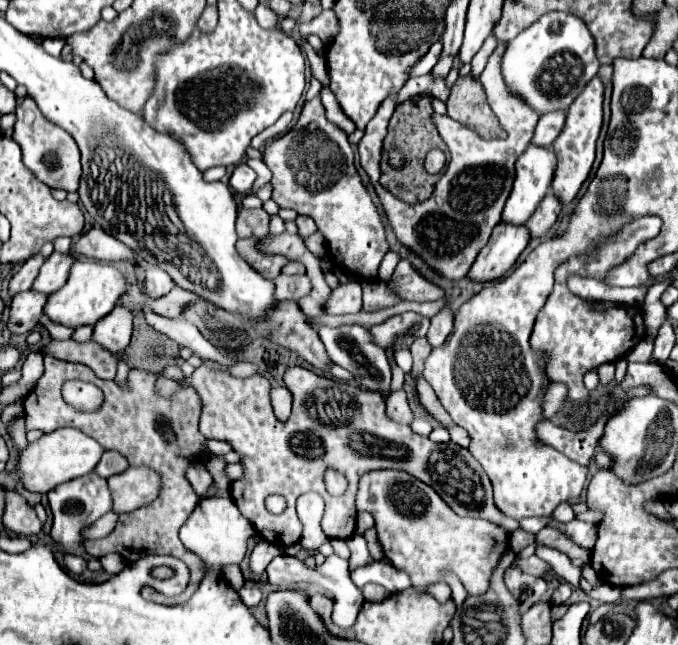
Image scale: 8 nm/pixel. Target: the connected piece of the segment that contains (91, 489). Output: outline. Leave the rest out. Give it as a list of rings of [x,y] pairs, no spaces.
[[[86,474],[86,476],[74,478],[70,482],[56,486],[54,490],[48,492],[48,502],[50,502],[52,516],[54,516],[52,538],[68,552],[78,552],[84,542],[82,530],[92,526],[100,516],[112,510],[112,494],[108,490],[108,484],[104,478],[96,474]]]

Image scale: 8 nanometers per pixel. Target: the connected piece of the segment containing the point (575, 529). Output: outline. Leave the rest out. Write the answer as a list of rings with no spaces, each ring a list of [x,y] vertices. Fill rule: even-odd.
[[[572,520],[570,524],[558,524],[558,522],[550,522],[548,526],[554,526],[558,530],[562,530],[564,534],[568,534],[576,544],[580,544],[582,548],[592,548],[596,544],[596,532],[598,528],[594,524],[586,524],[582,520]]]

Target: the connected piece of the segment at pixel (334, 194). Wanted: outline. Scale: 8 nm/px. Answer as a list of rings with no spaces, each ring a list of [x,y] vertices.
[[[320,98],[304,104],[296,126],[264,150],[264,162],[272,170],[272,200],[280,208],[292,208],[316,222],[318,232],[328,240],[336,266],[356,278],[378,278],[378,266],[390,250],[386,230],[378,208],[356,172],[348,134],[326,118]]]

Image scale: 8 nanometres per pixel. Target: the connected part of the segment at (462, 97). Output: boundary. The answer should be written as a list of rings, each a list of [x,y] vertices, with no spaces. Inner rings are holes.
[[[460,76],[452,86],[452,94],[446,102],[448,116],[458,120],[466,128],[478,132],[482,138],[504,138],[506,132],[492,112],[482,84],[468,76]]]

